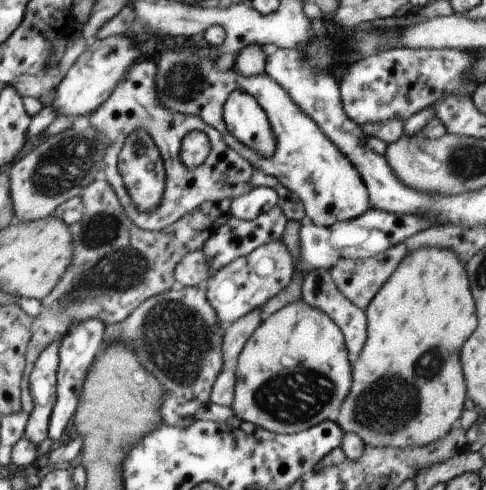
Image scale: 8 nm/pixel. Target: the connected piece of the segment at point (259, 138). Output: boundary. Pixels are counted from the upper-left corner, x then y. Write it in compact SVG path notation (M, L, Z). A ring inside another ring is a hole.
M235 90L224 104L224 123L242 144L262 156L272 156L275 140L258 103L246 93Z

